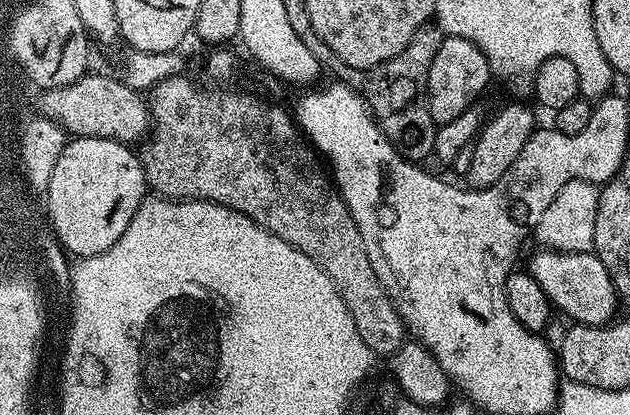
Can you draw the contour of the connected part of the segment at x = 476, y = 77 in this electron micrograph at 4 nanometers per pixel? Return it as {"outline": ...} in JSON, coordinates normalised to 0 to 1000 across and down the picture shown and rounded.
{"outline":[[[705,87],[700,116],[694,123],[694,133],[681,161],[681,190],[678,193],[678,255],[692,304],[711,301],[714,292],[725,287],[725,277],[732,277],[732,267],[756,251],[762,241],[760,222],[771,210],[773,193],[781,193],[781,186],[783,178],[770,133],[751,104],[744,104],[744,94]]]}

